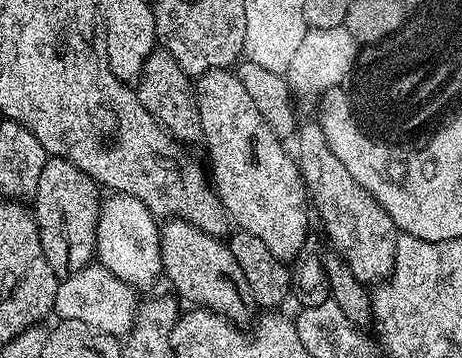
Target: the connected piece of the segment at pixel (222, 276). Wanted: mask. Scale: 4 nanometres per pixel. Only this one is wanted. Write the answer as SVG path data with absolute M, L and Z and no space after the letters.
M169 219L160 229L160 252L163 278L172 282L171 290L181 300L184 298L193 308L218 313L237 325L253 322L258 308L252 300L250 285L246 285L246 276L223 238L208 235L181 219Z

